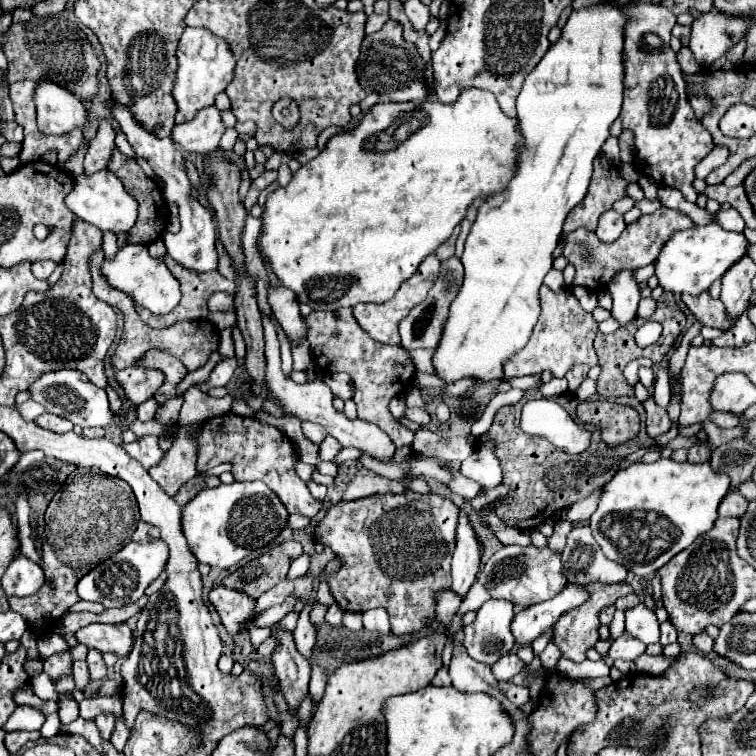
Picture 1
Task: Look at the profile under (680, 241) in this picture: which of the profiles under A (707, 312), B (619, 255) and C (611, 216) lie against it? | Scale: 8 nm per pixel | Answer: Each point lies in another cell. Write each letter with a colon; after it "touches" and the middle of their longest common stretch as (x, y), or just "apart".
A: touches (693, 295)
B: touches (669, 239)
C: apart

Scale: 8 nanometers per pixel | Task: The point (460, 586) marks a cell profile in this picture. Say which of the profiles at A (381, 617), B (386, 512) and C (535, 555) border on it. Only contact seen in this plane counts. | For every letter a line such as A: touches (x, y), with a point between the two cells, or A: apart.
A: apart
B: touches (454, 549)
C: touches (468, 590)

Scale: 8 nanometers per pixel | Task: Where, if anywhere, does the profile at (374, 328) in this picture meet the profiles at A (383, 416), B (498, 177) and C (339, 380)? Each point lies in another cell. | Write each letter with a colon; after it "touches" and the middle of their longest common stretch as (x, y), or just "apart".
A: touches (369, 334)
B: touches (397, 289)
C: apart

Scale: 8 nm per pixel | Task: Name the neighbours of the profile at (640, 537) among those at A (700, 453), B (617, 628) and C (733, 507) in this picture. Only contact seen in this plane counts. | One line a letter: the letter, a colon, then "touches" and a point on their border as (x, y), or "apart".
A: touches (696, 462)
B: apart
C: touches (720, 502)

